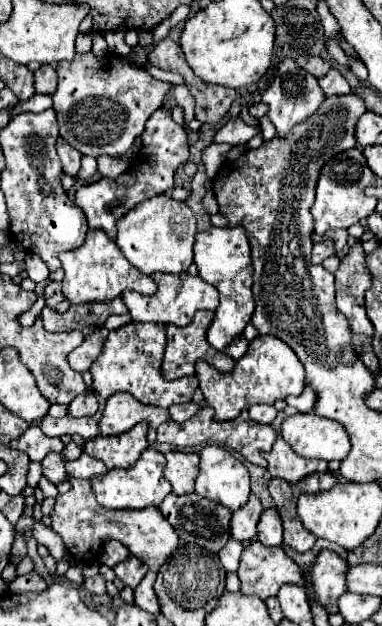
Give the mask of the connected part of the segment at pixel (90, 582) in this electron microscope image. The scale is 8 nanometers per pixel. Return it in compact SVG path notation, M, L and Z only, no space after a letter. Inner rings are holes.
M98 574L98 576L94 576L94 578L88 578L88 580L84 580L84 588L88 590L88 592L92 592L92 594L106 594L106 586L104 586L106 582L104 582L104 578Z

